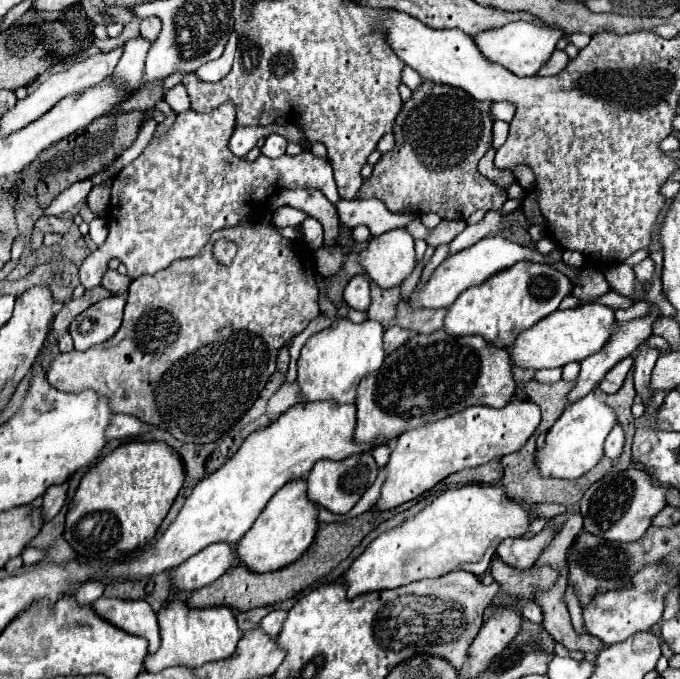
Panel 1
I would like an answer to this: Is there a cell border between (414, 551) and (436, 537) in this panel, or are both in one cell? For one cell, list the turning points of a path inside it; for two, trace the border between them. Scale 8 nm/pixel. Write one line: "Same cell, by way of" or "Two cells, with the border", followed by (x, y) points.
Same cell, by way of (422, 540)

